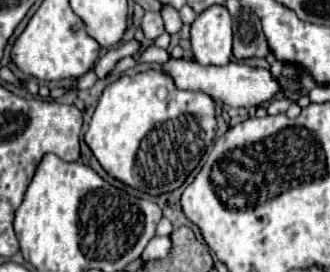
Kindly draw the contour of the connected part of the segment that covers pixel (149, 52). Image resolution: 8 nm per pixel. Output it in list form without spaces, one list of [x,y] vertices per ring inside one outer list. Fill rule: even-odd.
[[[149,46],[149,48],[145,50],[145,58],[147,58],[149,64],[151,64],[151,62],[161,64],[161,60],[165,60],[165,56],[169,56],[169,52],[163,50],[163,48],[157,48],[157,46]]]

